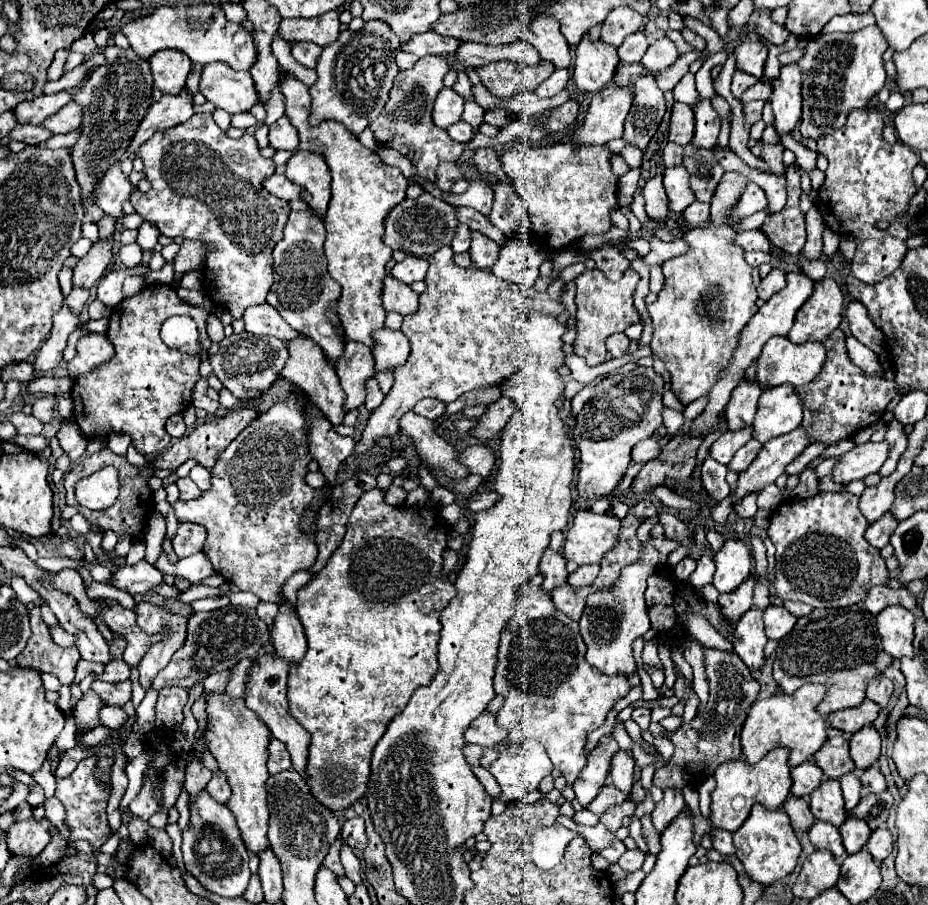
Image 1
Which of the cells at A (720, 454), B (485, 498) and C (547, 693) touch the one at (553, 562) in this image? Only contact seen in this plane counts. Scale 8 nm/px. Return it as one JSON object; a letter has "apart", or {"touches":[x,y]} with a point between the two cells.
{"A":"apart","B":"apart","C":{"touches":[541,585]}}

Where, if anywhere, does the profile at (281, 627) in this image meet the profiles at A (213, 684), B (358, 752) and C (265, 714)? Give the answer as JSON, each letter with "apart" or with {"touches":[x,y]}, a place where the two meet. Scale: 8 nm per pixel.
{"A":"apart","B":{"touches":[305,639]},"C":{"touches":[282,659]}}

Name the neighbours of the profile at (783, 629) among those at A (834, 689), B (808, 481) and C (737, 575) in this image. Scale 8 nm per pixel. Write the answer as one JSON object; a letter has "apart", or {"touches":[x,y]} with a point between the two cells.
{"A":{"touches":[789,631]},"B":"apart","C":"apart"}

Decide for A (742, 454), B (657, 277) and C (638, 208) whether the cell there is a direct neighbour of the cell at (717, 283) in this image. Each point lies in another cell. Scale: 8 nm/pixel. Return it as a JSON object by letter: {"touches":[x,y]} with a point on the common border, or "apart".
{"A":"apart","B":{"touches":[665,279]},"C":"apart"}

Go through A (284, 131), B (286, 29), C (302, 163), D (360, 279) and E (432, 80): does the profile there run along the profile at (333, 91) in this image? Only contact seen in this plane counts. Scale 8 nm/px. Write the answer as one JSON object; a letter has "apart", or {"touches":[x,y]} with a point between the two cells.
{"A":"apart","B":{"touches":[333,41]},"C":"apart","D":{"touches":[326,120]},"E":{"touches":[386,100]}}

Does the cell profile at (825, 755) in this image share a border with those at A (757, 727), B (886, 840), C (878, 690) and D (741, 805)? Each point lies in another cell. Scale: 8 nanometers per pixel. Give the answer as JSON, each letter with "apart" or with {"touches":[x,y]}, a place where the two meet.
{"A":{"touches":[823,743]},"B":"apart","C":"apart","D":"apart"}

